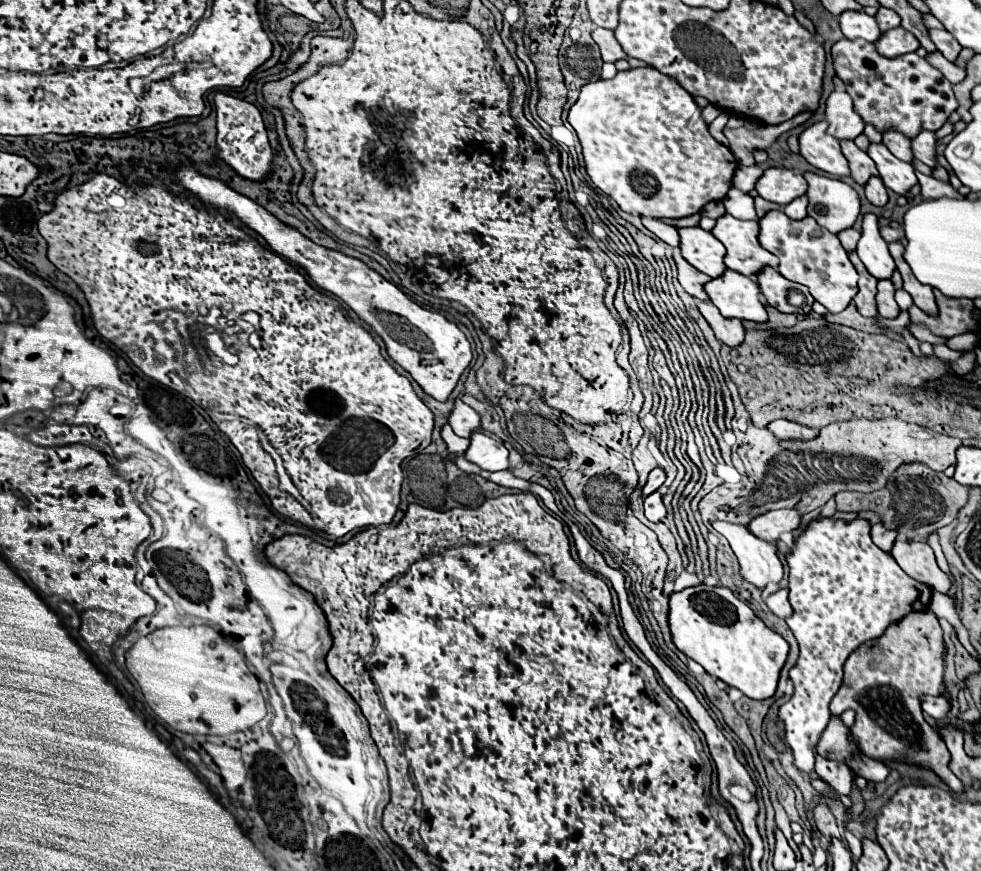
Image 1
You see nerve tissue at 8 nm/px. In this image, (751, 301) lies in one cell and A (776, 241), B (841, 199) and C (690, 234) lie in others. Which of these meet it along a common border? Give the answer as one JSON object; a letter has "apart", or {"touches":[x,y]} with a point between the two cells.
{"A":"apart","B":"apart","C":{"touches":[718,275]}}

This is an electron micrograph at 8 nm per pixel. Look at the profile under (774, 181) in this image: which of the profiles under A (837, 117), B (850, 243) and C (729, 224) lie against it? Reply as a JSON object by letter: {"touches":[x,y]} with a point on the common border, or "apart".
{"A":"apart","B":"apart","C":"apart"}

